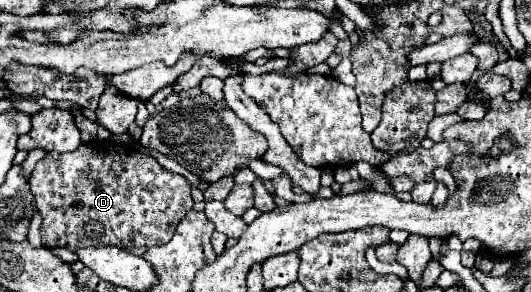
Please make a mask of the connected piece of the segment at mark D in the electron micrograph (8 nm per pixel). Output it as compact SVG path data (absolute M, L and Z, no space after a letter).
M89 141L89 143L81 143L75 151L71 153L47 153L41 161L37 161L31 177L29 177L29 185L31 185L31 193L35 197L35 205L43 217L43 223L41 223L41 239L43 239L43 245L45 247L67 247L71 251L75 251L77 247L99 247L99 245L115 245L115 247L121 247L133 255L143 255L149 247L155 247L155 245L163 245L163 243L169 243L171 237L173 237L173 231L177 227L177 223L183 219L183 215L193 207L193 199L191 199L191 185L189 181L183 177L183 175L177 175L177 173L171 173L167 171L165 167L161 167L157 163L155 157L151 155L145 155L141 153L139 149L135 149L135 145L129 145L129 143L121 143L117 145L117 141L105 141L105 143L99 143L99 141Z

